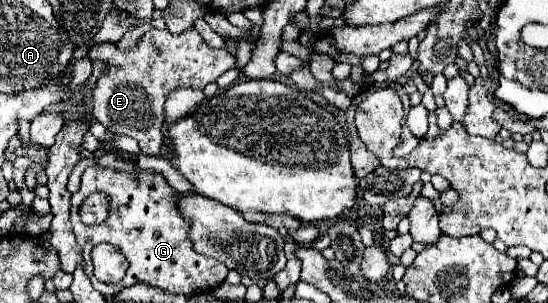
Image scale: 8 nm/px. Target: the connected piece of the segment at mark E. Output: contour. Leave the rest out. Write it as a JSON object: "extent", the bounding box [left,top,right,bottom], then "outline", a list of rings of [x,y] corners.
{"extent":[87,27,235,157],"outline":[[[153,27],[129,51],[121,51],[115,43],[97,43],[87,57],[105,65],[105,71],[93,89],[93,119],[115,135],[137,139],[141,153],[153,157],[161,153],[163,145],[163,105],[169,91],[177,87],[203,89],[207,83],[217,81],[227,69],[235,67],[235,57],[229,55],[227,49],[207,47],[195,29],[173,35],[167,29],[159,31]]]}

